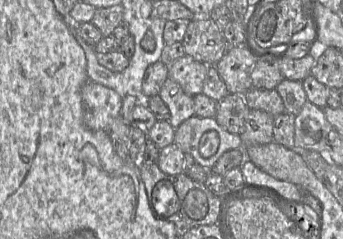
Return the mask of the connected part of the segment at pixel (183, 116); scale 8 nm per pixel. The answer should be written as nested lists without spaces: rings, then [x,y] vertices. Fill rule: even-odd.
[[[171,78],[164,82],[159,95],[170,111],[169,122],[174,129],[195,115],[193,97],[187,95]]]

